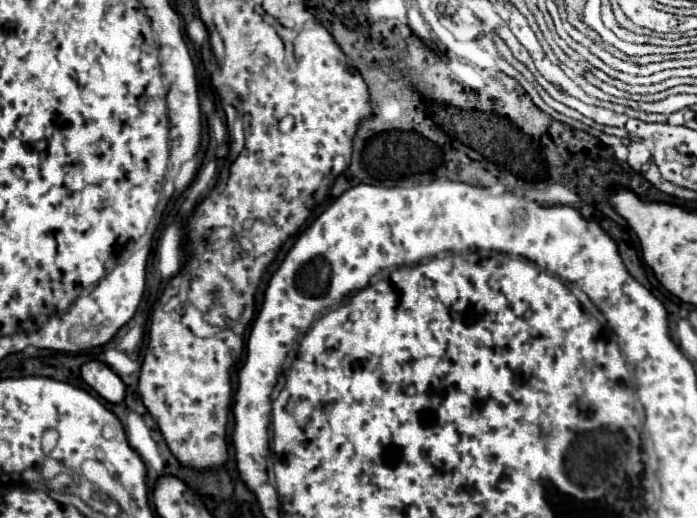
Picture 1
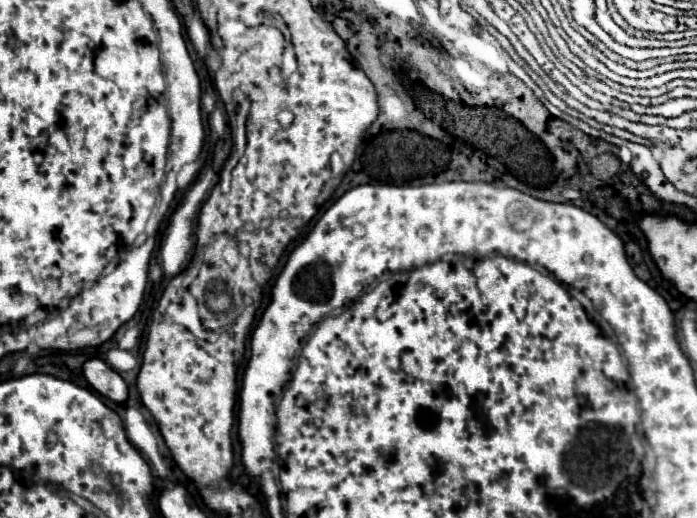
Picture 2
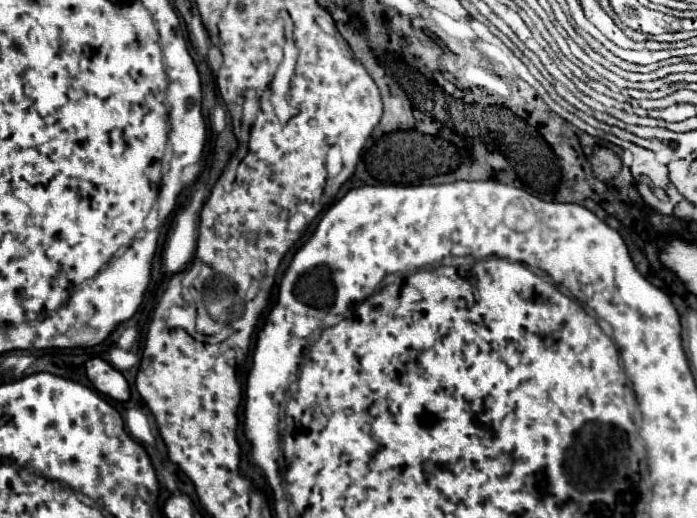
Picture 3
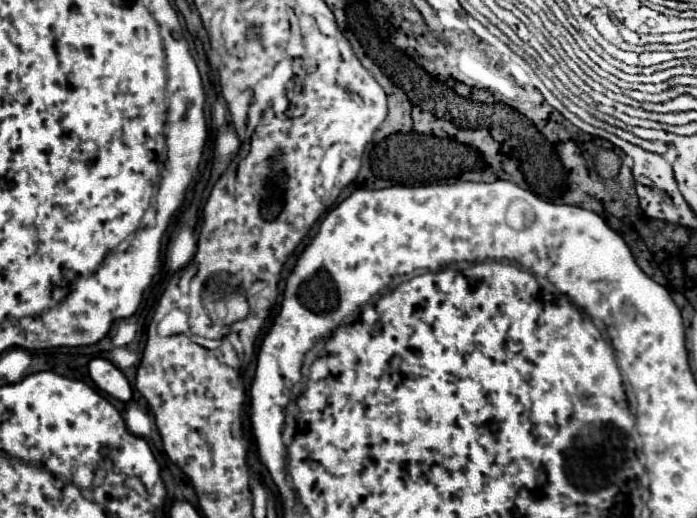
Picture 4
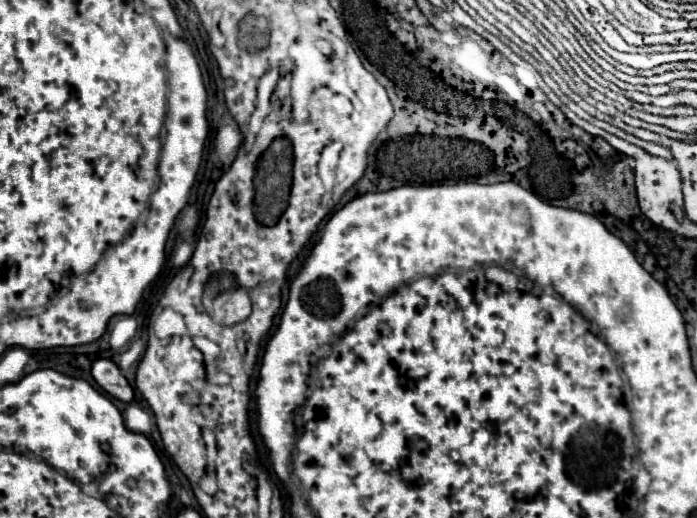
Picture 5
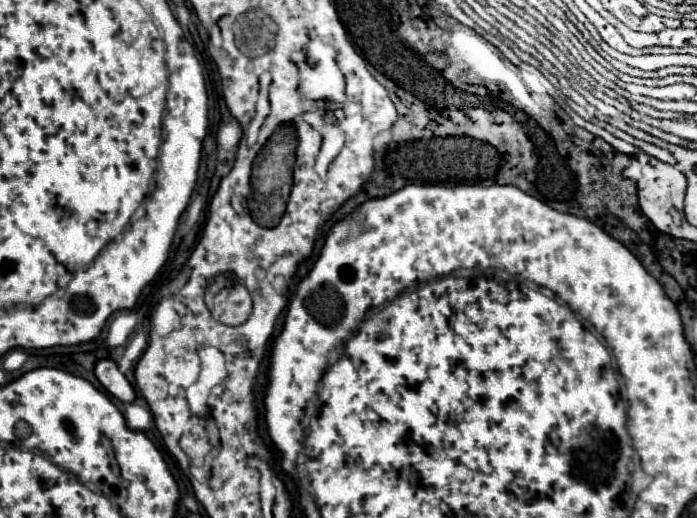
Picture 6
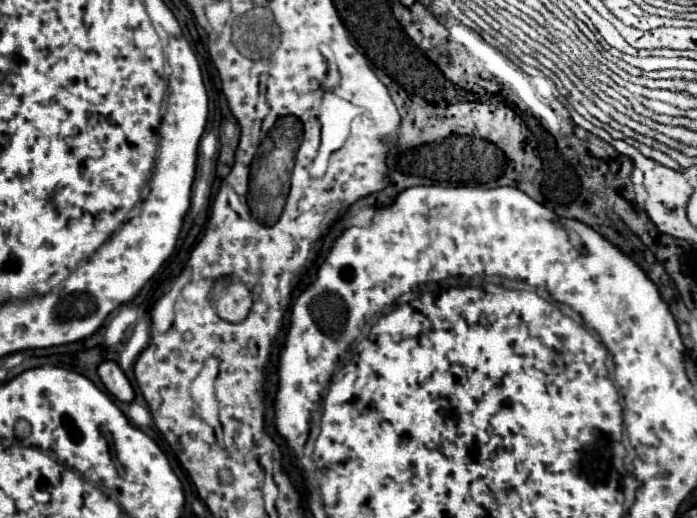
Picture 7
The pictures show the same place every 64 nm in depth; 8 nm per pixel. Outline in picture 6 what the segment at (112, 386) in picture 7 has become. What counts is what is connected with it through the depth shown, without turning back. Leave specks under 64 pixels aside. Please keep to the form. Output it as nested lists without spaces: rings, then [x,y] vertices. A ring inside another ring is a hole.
[[[100,360],[96,364],[96,378],[100,380],[100,384],[118,400],[122,402],[134,402],[134,388],[130,386],[130,382],[126,380],[126,376],[118,370],[114,360]]]

